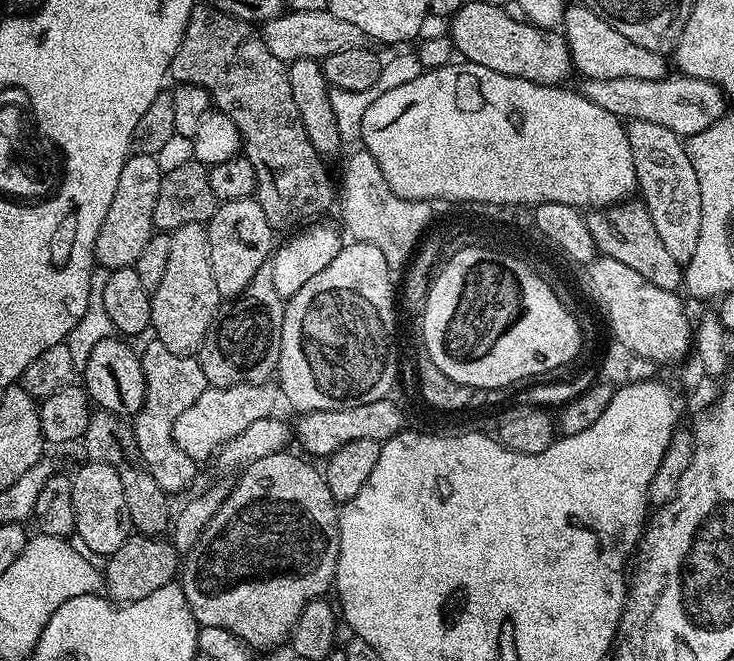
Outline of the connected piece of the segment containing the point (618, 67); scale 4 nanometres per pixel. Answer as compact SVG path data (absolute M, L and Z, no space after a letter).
M574 2L569 3L567 8L564 11L564 17L562 21L562 35L564 41L568 44L568 49L570 50L570 54L572 55L572 67L578 73L581 72L581 77L584 80L605 80L606 78L630 78L631 76L637 76L638 78L646 78L647 80L661 80L663 76L669 75L670 72L670 64L668 68L668 64L666 61L665 53L655 52L654 50L642 50L642 46L634 46L634 42L630 42L630 38L625 38L624 35L618 34L618 30L614 30L614 26L610 26L610 22L606 22L602 18L598 18L598 14L594 14L594 10L590 10L585 4L582 2Z

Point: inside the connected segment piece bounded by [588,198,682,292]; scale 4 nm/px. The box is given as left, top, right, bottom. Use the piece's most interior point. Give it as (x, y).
(625, 231)

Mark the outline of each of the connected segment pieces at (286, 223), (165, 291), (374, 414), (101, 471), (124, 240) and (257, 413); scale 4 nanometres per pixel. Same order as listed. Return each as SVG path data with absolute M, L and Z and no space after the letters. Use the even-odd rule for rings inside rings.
M207 2L197 3L186 22L186 30L182 34L182 42L172 59L170 76L171 79L174 78L173 81L176 84L202 86L202 90L208 92L208 99L214 105L215 111L226 114L226 118L230 118L230 122L234 122L234 126L238 126L238 134L242 141L242 155L250 162L250 166L254 168L254 178L256 179L254 198L262 206L262 211L266 213L266 222L270 222L273 230L280 230L280 228L296 230L309 222L315 221L317 218L323 217L320 215L331 206L332 199L334 201L337 199L337 185L335 183L332 185L332 176L328 173L327 166L324 165L327 164L325 157L321 156L318 150L314 150L314 146L310 146L310 138L306 138L306 126L302 126L302 118L298 118L298 106L294 106L294 94L290 94L290 78L288 77L285 61L274 58L274 54L270 54L263 35L253 25L244 20L234 18L222 10L211 8Z
M187 224L173 228L166 274L162 274L162 282L152 292L150 318L155 339L179 356L195 353L221 307L222 297L218 294L218 286L214 286L214 270L210 266L207 227Z
M387 396L375 402L362 403L342 410L305 412L299 417L300 421L294 424L295 443L300 443L305 448L303 451L312 458L327 458L350 441L372 440L384 443L405 427L401 410L391 400L392 398Z
M88 460L77 472L73 471L71 477L74 490L75 535L80 536L79 543L93 557L112 556L114 550L118 550L118 546L122 546L122 542L126 542L134 532L130 522L130 510L126 510L126 494L122 490L122 478L118 478L118 470L97 460Z
M146 154L129 155L128 161L122 166L122 174L118 178L118 190L114 190L114 202L110 202L110 210L106 210L106 218L98 230L94 260L99 267L111 270L131 268L135 265L138 254L142 254L146 242L150 242L154 234L154 202L158 202L161 175L156 157Z
M276 382L239 384L229 388L209 386L200 395L198 402L194 402L194 406L182 410L180 417L172 424L172 437L185 458L192 462L201 462L207 456L208 459L215 457L220 447L230 442L230 438L242 434L246 426L258 422L258 418L273 415L277 411L276 403L281 403L281 400L282 393Z

